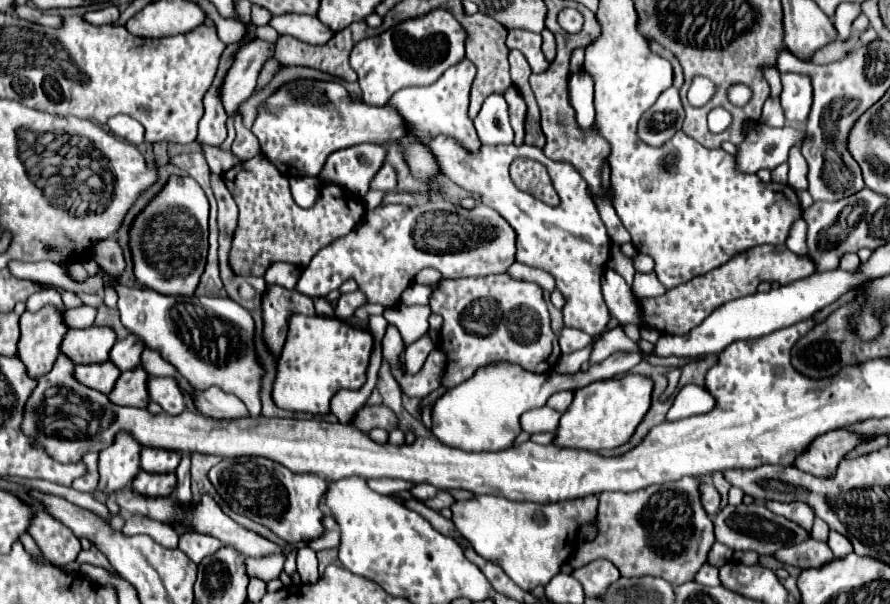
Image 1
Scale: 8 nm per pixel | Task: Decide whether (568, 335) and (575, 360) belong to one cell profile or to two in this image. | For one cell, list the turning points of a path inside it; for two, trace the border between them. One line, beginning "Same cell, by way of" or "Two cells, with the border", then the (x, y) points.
Two cells, with the border (561, 355), (568, 355), (572, 354), (572, 352), (583, 350), (584, 348), (586, 348), (586, 346), (590, 345), (590, 343), (592, 342), (592, 337)

